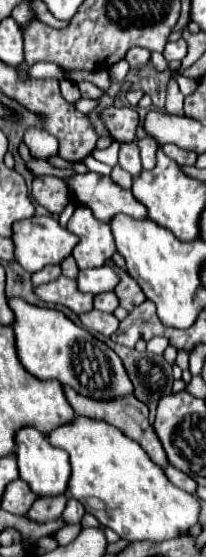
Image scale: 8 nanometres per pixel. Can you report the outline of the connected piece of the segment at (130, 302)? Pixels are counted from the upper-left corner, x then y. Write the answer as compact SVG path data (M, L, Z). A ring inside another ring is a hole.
M109 261L107 265L113 267L113 269L119 273L119 277L121 277L121 283L119 283L117 289L115 289L119 301L121 301L121 307L127 309L127 311L133 311L135 307L139 307L139 305L147 299L145 293L141 291L141 287L139 287L139 285L137 285L129 275L127 275L127 273L123 273L119 267L115 267L113 261Z

